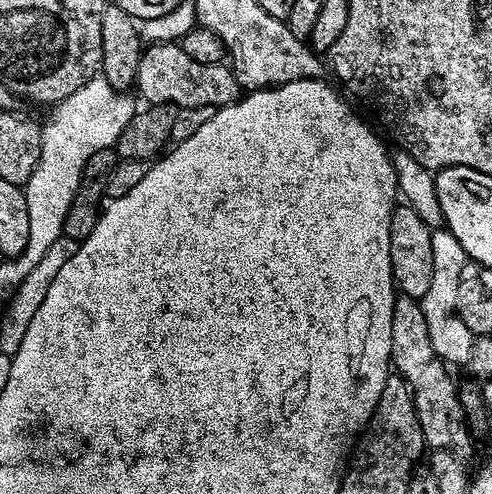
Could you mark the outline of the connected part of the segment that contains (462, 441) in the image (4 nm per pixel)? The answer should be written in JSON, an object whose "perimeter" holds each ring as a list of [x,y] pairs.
{"perimeter":[[[396,297],[391,329],[391,361],[394,373],[407,381],[411,403],[421,426],[423,441],[431,450],[448,450],[456,456],[471,446],[471,434],[463,420],[463,406],[455,391],[455,382],[447,375],[448,367],[436,357],[420,303],[414,298]]]}

